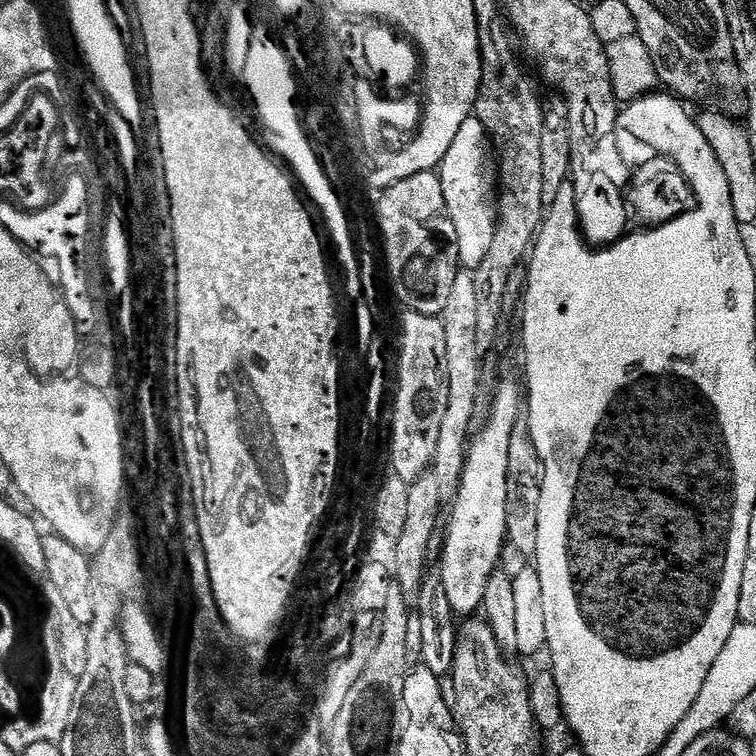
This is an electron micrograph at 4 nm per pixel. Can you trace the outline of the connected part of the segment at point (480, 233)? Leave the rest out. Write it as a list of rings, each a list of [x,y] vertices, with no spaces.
[[[474,114],[462,122],[458,135],[446,158],[439,166],[438,175],[442,182],[442,194],[446,198],[446,212],[450,222],[454,222],[454,234],[458,234],[458,254],[465,269],[475,270],[486,258],[490,246],[492,230],[496,226],[495,203],[498,199],[494,191],[494,180],[488,177],[490,168],[490,141],[484,133],[482,122]]]

